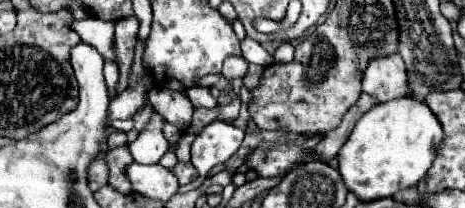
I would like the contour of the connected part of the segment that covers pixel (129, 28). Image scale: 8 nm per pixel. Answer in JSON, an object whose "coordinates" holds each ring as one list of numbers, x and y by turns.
{"coordinates":[[132,16,132,18,124,18,124,20,116,22,114,52,116,52,116,60,118,60,118,68,120,68,120,78,114,88,116,94,120,94,128,88,128,80,130,80,132,64,134,64,134,48,138,44,136,32,138,32,138,18]]}

